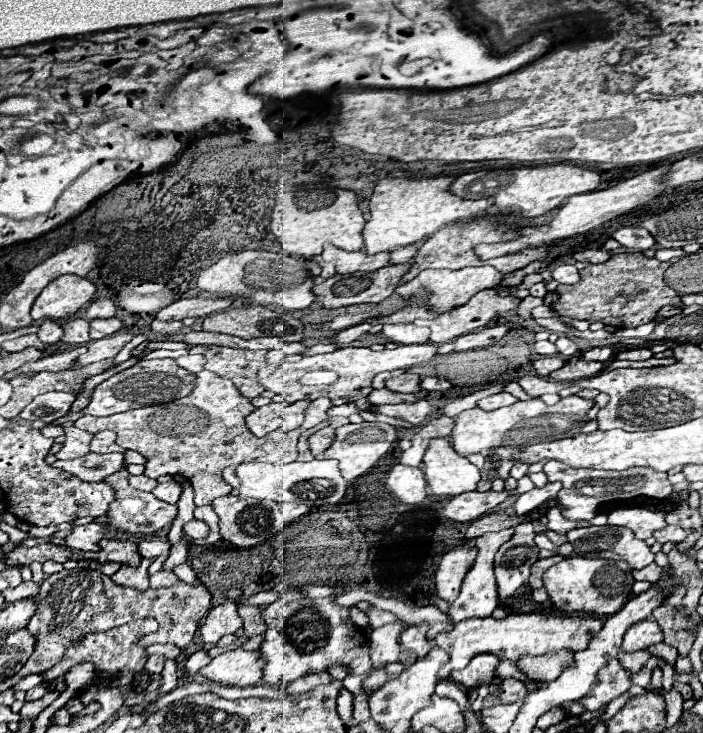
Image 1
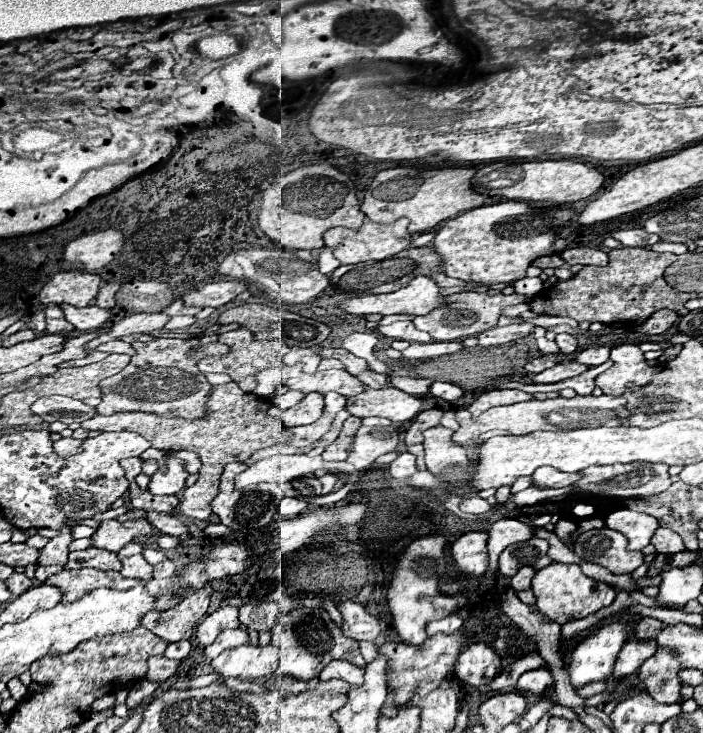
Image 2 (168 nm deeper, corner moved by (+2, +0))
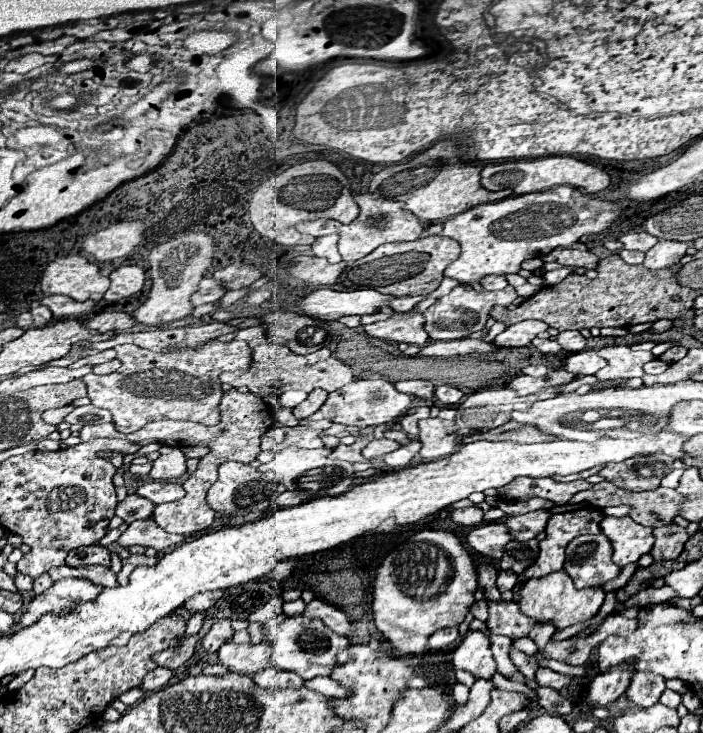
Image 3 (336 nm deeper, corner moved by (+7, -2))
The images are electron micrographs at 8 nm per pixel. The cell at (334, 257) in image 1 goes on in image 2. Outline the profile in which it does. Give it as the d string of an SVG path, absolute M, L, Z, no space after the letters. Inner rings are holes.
M401 217L399 221L393 221L391 225L379 225L379 223L373 223L367 219L359 229L343 229L343 227L329 229L327 233L323 233L323 239L325 239L327 247L335 249L333 253L343 265L355 265L361 261L381 261L381 259L387 259L387 257L407 249L411 245L413 233L409 233L405 217Z

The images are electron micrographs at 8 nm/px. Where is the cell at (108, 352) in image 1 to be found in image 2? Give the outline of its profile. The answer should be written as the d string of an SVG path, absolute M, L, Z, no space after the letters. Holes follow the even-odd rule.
M133 313L123 317L119 323L115 323L107 333L101 333L97 339L89 341L85 347L95 349L97 345L105 341L113 341L125 335L135 335L135 333L155 333L161 331L169 323L169 315L165 313Z

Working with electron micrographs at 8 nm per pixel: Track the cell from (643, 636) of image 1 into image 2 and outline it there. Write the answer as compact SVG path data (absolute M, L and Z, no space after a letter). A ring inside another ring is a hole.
M629 641L623 645L615 669L613 669L613 679L621 681L625 677L631 677L639 671L643 661L647 661L653 653L657 651L655 641Z

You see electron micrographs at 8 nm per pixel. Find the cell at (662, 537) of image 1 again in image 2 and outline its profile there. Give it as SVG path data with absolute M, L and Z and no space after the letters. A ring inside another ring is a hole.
M659 527L651 539L651 543L655 545L657 553L681 553L685 551L685 545L683 545L683 539L671 531L671 529L665 529L665 527Z

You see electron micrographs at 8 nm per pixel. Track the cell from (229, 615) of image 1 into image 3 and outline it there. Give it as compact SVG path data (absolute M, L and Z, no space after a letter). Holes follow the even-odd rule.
M220 619L220 621L216 621L216 623L212 625L212 629L204 635L202 647L204 647L208 653L214 653L214 651L218 651L218 647L220 647L222 643L226 643L232 635L234 635L234 631L232 631L232 627L230 627L230 619Z

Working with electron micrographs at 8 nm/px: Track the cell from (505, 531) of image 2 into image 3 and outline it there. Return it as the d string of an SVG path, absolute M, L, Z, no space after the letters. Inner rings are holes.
M540 509L540 511L526 513L526 515L508 517L508 519L504 519L502 523L508 527L508 531L510 531L510 535L512 535L512 539L514 539L514 541L526 543L526 541L534 539L538 533L542 533L542 531L544 531L548 517L550 517L550 513Z

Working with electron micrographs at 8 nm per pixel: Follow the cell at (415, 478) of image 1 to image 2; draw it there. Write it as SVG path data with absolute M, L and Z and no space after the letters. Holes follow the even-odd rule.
M405 451L405 453L401 453L391 465L389 465L389 471L391 471L391 477L395 477L395 479L405 479L405 477L409 477L409 475L413 475L415 471L417 471L417 467L415 467L415 455L411 455L409 451Z

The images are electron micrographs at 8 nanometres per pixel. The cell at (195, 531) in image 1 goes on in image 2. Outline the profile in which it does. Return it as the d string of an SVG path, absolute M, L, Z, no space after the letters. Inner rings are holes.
M147 513L147 519L151 521L153 527L157 527L161 533L167 533L167 535L175 535L175 537L181 537L181 535L187 535L187 525L183 525L177 517L169 515L169 513Z

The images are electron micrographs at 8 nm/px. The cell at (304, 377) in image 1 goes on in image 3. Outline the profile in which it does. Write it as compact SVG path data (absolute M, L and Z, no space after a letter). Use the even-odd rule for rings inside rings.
M458 339L458 341L430 341L418 355L422 357L460 357L474 353L488 353L496 349L492 343L482 339Z

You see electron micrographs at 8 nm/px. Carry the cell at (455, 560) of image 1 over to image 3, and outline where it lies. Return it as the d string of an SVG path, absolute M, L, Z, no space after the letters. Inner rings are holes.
M488 523L488 525L472 529L466 541L472 551L496 563L502 557L502 549L510 541L510 535L502 523Z

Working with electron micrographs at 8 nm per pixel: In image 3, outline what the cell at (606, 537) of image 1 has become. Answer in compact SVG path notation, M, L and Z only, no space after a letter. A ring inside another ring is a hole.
M604 533L598 535L580 535L572 539L566 547L566 563L564 571L574 579L574 585L578 589L584 587L600 587L620 575L620 567L612 561L612 543L606 539Z

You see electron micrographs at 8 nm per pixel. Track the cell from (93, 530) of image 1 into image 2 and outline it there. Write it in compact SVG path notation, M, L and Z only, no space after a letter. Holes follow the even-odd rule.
M111 519L111 521L103 521L91 539L93 539L93 547L119 551L123 545L137 541L139 537L157 537L157 535L161 533L147 519L135 519L127 523L119 523Z

